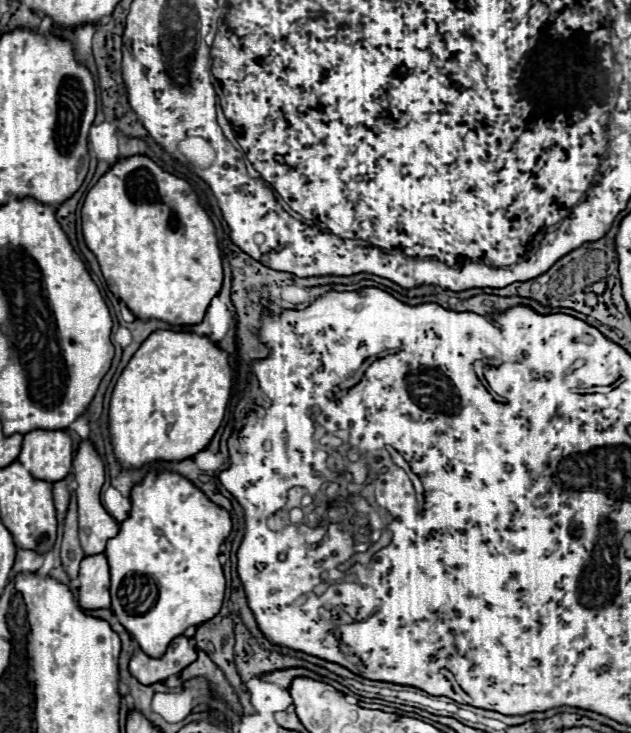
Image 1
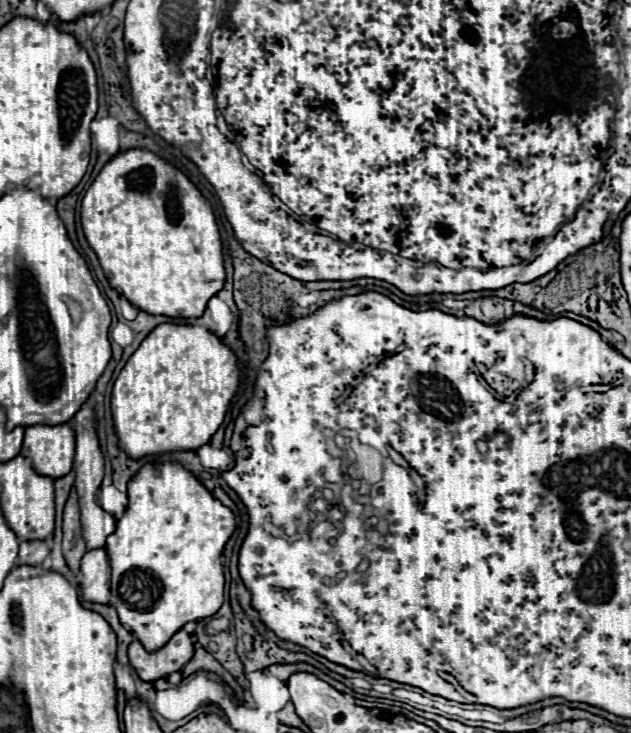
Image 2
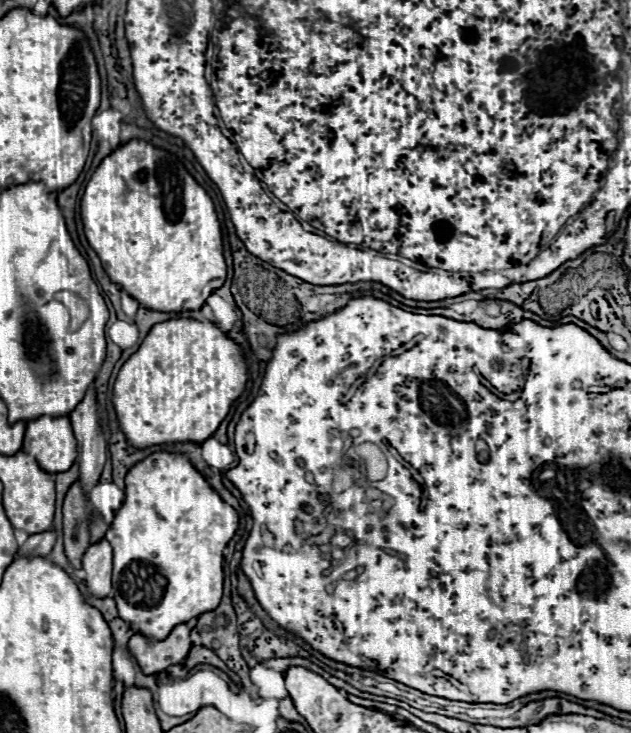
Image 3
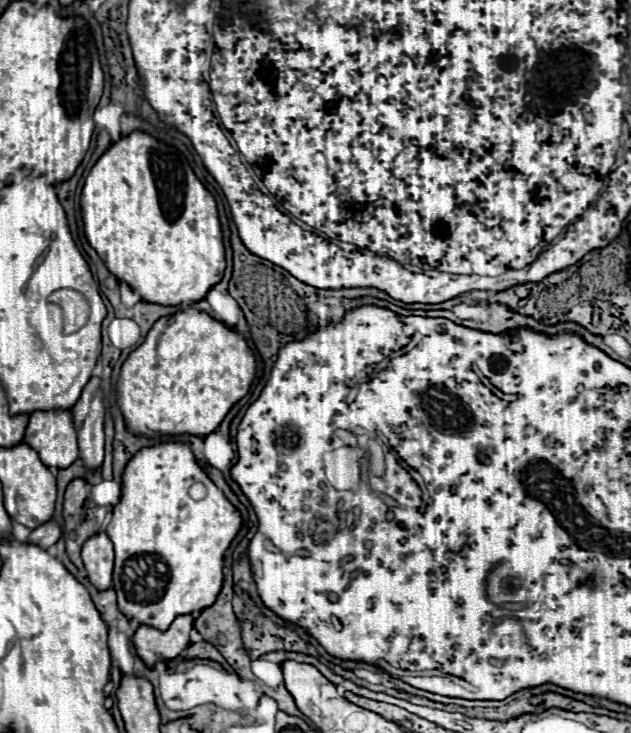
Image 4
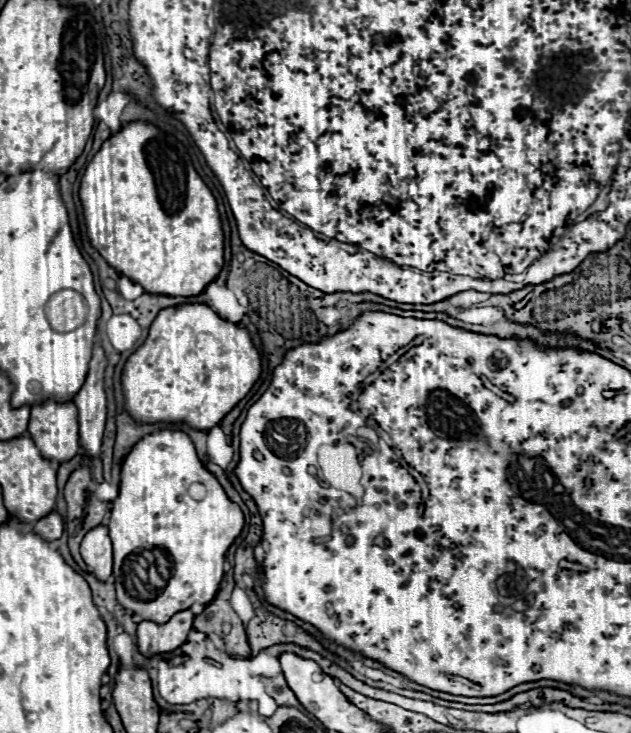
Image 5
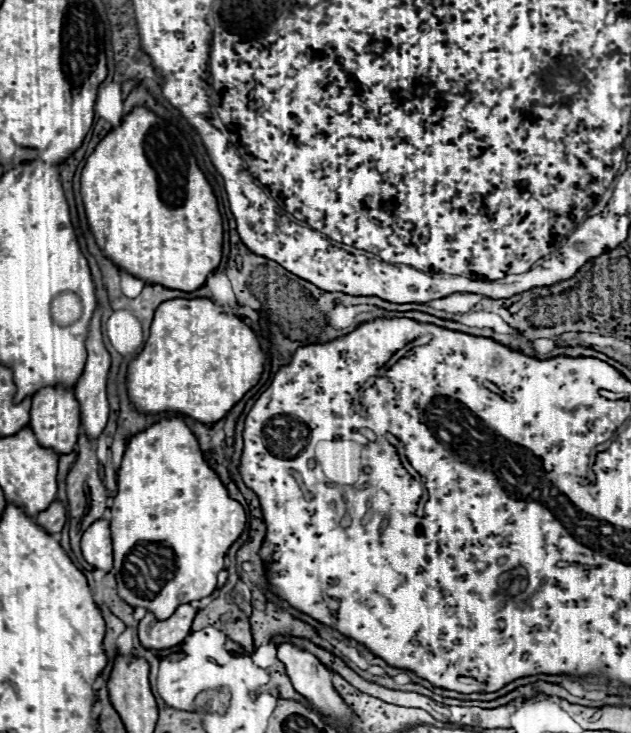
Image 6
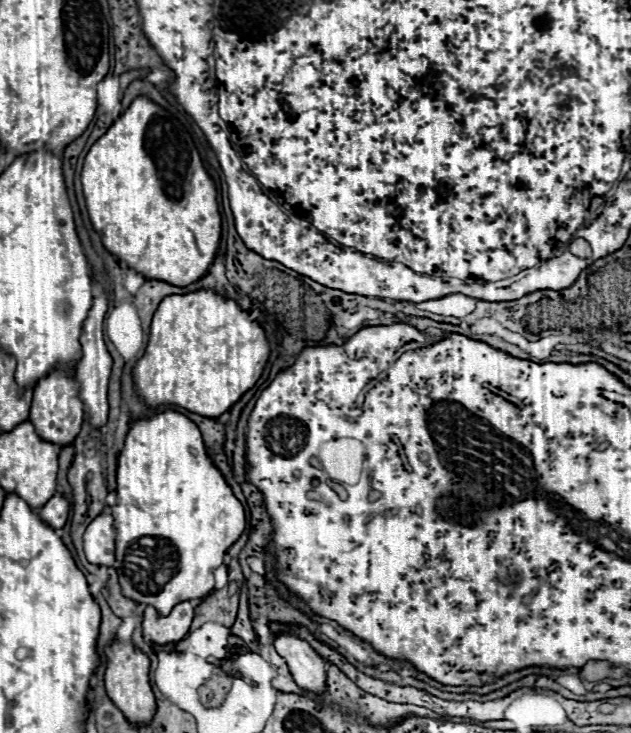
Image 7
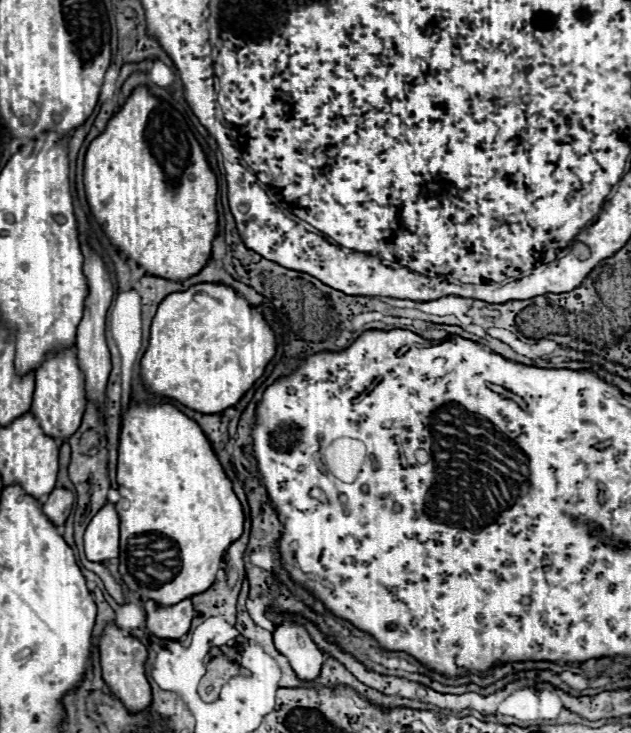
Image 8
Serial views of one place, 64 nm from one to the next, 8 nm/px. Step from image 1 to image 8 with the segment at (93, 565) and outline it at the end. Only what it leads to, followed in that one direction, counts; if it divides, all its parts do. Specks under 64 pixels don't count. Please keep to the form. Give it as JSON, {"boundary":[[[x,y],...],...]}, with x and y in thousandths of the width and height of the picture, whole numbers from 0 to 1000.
{"boundary":[[[168,688],[139,715],[133,753],[146,767],[171,767],[187,759],[187,701],[177,688]]]}

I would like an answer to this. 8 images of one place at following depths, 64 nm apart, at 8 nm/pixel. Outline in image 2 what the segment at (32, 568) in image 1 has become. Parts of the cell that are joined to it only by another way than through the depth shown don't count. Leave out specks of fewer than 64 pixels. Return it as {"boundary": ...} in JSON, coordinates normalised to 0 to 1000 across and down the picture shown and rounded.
{"boundary":[[[35,739],[25,772],[63,772],[70,761],[79,756],[76,739]]]}

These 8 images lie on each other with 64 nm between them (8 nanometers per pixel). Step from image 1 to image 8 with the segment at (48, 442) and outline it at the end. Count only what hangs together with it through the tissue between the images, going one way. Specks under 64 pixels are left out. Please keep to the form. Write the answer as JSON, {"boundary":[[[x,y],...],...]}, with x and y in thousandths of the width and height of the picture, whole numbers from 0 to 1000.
{"boundary":[[[101,477],[76,486],[76,491],[57,508],[57,532],[54,532],[54,548],[48,557],[63,584],[70,587],[73,595],[101,603],[111,598],[111,592],[124,587],[133,559],[136,559],[133,513],[124,502],[120,477]]]}

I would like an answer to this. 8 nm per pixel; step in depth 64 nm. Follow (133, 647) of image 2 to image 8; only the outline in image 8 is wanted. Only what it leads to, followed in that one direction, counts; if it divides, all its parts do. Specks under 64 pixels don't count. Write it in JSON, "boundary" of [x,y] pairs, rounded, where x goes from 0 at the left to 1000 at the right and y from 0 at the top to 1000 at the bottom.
{"boundary":[[[301,816],[266,829],[254,829],[241,819],[235,819],[228,829],[231,829],[231,857],[241,868],[254,873],[282,873],[292,865],[298,865],[301,846],[307,843]]]}

